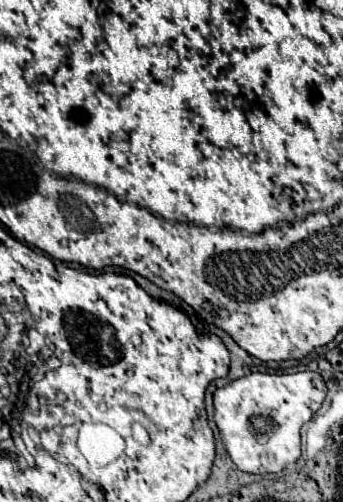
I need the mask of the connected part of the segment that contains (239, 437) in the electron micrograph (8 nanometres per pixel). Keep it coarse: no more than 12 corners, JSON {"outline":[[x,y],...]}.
{"outline":[[251,372],[217,388],[237,468],[275,474],[301,456],[323,376]]}

